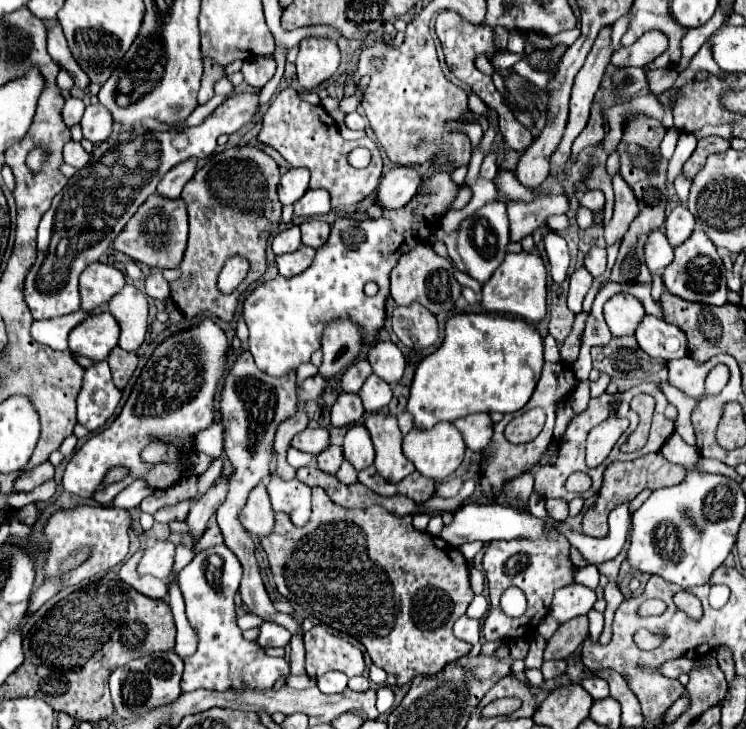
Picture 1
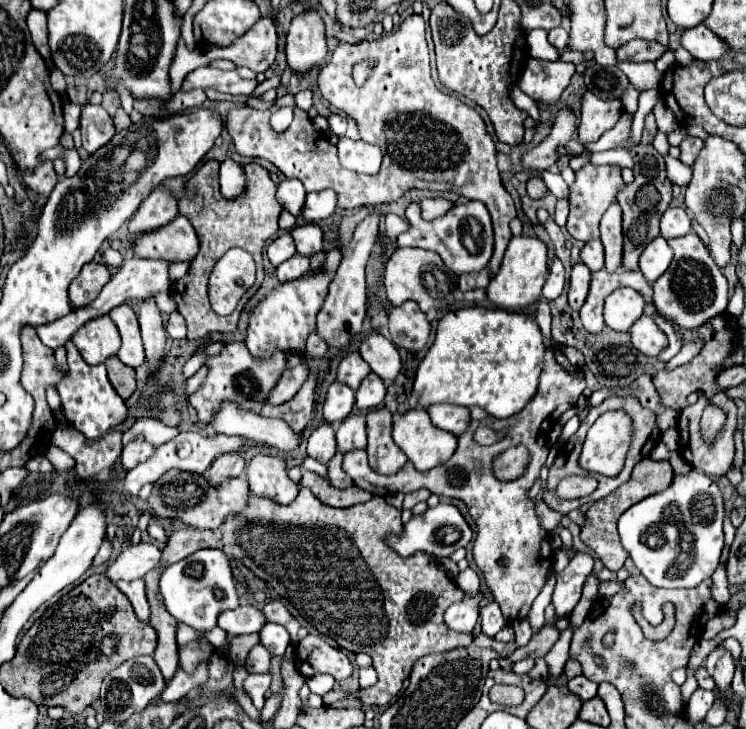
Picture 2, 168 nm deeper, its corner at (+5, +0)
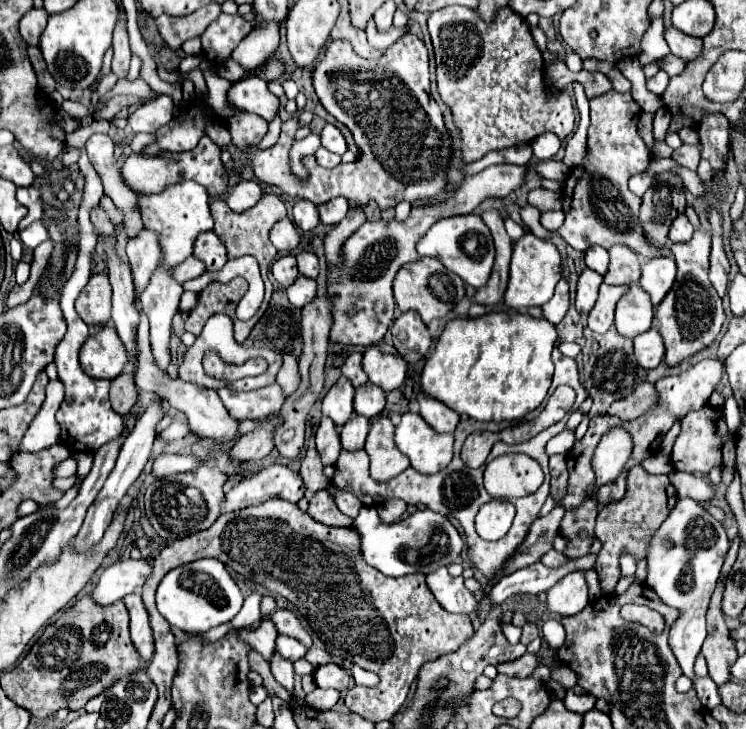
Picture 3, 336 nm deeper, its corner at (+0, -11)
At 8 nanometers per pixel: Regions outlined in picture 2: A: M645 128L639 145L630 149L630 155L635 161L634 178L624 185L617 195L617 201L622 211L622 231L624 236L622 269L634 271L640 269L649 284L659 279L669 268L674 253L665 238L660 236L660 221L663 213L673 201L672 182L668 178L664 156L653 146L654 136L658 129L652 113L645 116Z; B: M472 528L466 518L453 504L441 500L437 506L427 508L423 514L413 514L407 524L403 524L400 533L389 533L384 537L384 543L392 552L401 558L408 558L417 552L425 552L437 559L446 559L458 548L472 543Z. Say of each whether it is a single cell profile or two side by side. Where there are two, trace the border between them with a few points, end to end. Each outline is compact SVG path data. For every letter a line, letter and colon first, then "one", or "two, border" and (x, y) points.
A: two, border (659, 236), (657, 235), (640, 253), (637, 261), (639, 268)
B: one

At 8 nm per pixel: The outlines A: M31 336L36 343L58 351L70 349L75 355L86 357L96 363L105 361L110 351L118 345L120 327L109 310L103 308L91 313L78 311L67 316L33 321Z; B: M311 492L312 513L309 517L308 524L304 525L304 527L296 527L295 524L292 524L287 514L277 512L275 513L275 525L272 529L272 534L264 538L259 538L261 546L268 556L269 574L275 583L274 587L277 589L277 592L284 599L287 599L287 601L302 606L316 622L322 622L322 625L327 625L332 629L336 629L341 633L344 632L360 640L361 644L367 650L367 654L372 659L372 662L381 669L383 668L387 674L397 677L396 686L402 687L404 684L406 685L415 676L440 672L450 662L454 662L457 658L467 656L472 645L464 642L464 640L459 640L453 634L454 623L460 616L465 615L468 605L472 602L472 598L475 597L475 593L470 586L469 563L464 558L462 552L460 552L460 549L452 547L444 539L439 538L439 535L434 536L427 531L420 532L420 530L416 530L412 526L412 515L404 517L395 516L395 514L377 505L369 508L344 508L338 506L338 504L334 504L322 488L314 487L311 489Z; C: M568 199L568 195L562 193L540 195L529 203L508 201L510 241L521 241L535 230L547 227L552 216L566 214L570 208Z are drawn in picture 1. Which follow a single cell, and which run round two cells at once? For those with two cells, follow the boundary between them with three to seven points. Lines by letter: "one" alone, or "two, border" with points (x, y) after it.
A: two, border (89, 313), (69, 332), (67, 338), (69, 348)
B: one
C: one

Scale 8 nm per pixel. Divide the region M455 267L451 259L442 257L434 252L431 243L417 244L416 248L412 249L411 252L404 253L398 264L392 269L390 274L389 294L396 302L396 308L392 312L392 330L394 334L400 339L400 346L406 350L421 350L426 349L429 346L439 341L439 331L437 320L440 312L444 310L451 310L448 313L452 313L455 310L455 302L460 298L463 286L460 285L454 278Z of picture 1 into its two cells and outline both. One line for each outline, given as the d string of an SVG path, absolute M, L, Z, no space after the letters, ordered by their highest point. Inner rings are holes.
M431 243L417 244L416 248L412 249L411 252L404 253L404 255L400 257L398 264L396 264L396 266L392 269L392 273L390 274L389 294L391 295L391 298L393 298L394 302L396 302L397 306L411 306L414 303L420 303L422 304L422 306L424 306L424 308L429 310L432 315L438 317L442 316L440 315L440 312L444 312L444 310L451 310L448 313L452 313L455 310L454 303L456 302L456 300L458 300L458 298L460 298L463 289L463 286L456 281L456 278L454 278L454 270L455 267L453 265L453 261L451 261L451 259L449 258L442 257L439 254L436 254L436 252L434 252L432 248Z
M420 303L411 306L396 306L391 316L392 330L406 350L421 350L439 341L438 316L432 315Z

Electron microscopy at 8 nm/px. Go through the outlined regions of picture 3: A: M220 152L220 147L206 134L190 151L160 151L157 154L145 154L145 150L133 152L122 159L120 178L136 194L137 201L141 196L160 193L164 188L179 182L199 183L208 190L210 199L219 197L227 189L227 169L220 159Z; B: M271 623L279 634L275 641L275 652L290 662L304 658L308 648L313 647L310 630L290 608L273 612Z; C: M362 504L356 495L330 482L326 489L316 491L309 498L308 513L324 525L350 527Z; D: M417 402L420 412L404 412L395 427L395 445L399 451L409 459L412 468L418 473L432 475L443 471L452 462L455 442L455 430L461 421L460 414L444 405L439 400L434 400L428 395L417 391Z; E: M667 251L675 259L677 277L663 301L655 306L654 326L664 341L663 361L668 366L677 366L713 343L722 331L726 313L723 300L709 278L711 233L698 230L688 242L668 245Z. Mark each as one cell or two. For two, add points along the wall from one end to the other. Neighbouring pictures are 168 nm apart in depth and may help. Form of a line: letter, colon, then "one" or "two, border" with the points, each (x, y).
A: one
B: two, border (279, 635), (288, 634), (293, 638), (297, 638), (307, 648)
C: two, border (326, 488), (335, 504), (345, 514), (353, 518)
D: two, border (418, 414), (434, 430), (453, 435)
E: one

